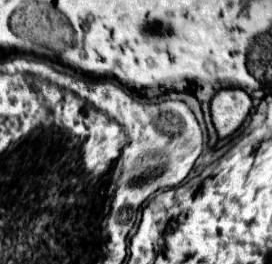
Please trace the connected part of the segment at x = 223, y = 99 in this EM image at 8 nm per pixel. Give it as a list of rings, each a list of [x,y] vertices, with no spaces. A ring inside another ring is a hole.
[[[222,89],[210,103],[212,123],[219,139],[232,135],[252,109],[252,99],[244,89]]]

